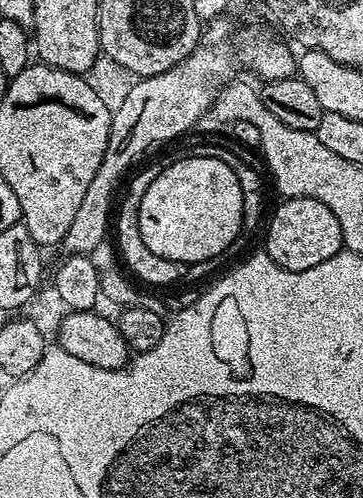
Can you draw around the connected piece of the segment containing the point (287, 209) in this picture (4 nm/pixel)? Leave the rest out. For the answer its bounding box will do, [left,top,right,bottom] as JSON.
[265,198,344,272]

